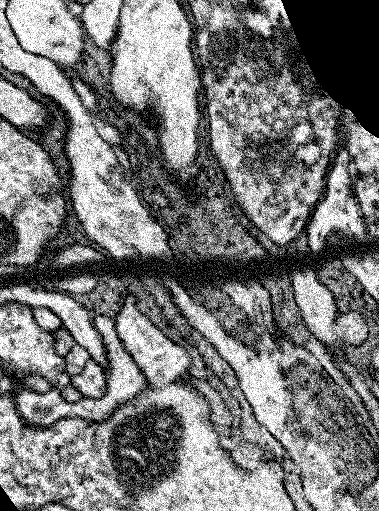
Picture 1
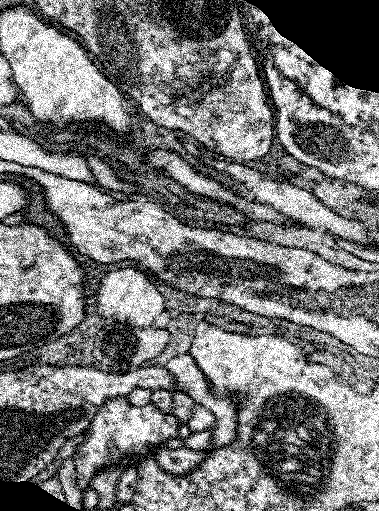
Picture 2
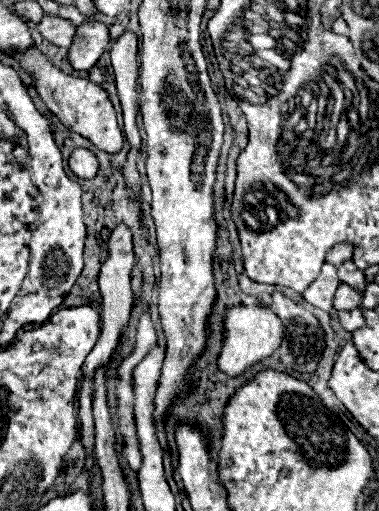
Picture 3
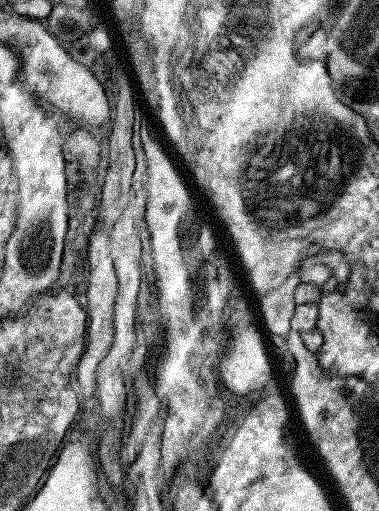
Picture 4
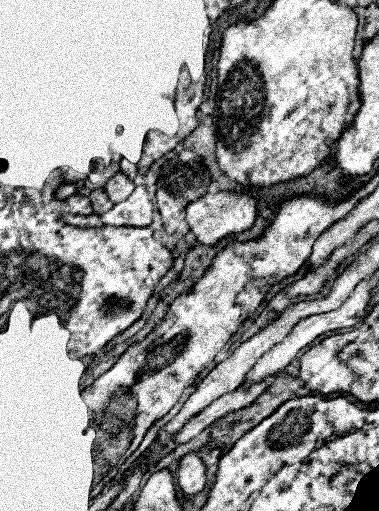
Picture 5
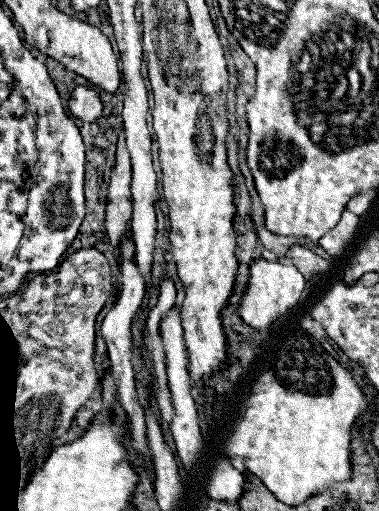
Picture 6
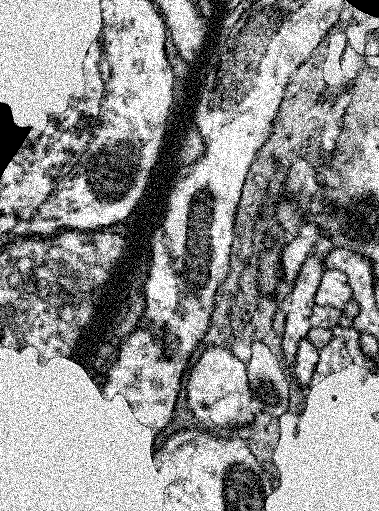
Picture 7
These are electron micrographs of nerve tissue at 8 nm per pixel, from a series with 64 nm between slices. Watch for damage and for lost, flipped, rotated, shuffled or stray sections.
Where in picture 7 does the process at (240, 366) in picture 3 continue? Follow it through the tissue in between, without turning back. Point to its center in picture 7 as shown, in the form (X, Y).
(219, 394)

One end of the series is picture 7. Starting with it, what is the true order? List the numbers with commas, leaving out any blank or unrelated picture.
7, 1, 2, 4, 5, 6, 3

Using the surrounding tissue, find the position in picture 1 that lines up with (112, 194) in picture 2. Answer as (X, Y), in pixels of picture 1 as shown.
(138, 189)

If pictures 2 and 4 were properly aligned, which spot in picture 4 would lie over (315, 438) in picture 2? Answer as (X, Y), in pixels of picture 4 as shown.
(287, 158)

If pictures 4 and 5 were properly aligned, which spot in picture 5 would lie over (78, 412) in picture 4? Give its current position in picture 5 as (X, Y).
(376, 292)

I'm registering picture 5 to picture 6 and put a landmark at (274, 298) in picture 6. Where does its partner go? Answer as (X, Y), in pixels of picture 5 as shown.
(221, 214)

